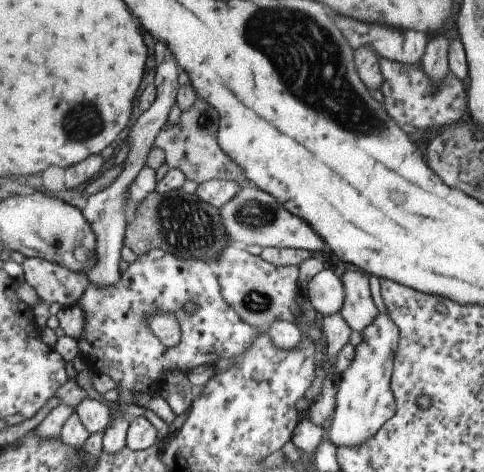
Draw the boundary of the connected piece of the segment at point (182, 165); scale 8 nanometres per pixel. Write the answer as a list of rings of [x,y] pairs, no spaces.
[[[198,98],[198,102],[181,114],[179,123],[166,127],[158,137],[154,148],[162,148],[167,154],[167,162],[171,168],[182,169],[189,179],[197,183],[212,179],[228,179],[238,181],[242,186],[248,182],[244,168],[226,154],[220,144],[220,112],[208,100]]]

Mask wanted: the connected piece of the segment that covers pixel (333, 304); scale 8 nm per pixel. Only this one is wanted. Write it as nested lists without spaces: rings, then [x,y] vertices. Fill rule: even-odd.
[[[323,269],[309,283],[309,298],[319,317],[338,314],[346,302],[346,286],[336,272]]]

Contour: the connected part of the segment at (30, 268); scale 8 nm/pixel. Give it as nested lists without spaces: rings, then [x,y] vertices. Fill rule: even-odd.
[[[26,257],[21,264],[24,282],[33,286],[50,304],[59,302],[63,308],[78,306],[91,286],[86,271],[75,271],[40,257]]]

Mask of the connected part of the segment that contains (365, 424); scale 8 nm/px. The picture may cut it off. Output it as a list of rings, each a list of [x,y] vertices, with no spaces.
[[[378,312],[376,320],[362,332],[362,342],[354,347],[352,364],[338,374],[336,408],[328,424],[328,438],[334,446],[362,446],[370,443],[376,432],[396,412],[391,389],[395,352],[400,342],[399,327],[388,314]]]

